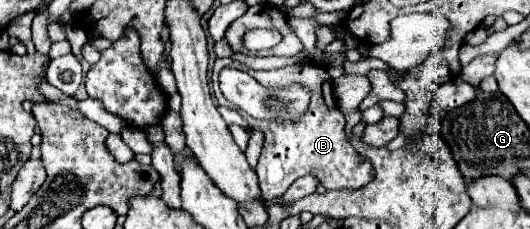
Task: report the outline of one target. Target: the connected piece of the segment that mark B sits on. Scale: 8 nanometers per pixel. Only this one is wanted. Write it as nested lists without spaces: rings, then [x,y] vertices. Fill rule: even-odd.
[[[313,63],[299,65],[301,85],[311,91],[309,111],[301,117],[299,123],[273,123],[261,121],[261,131],[265,133],[263,153],[257,163],[257,177],[267,201],[281,197],[287,187],[307,173],[313,173],[325,189],[361,189],[373,179],[371,161],[359,159],[359,153],[347,143],[345,135],[345,117],[337,107],[331,93],[331,77],[325,69],[315,67]],[[325,83],[325,87],[323,87]]]

